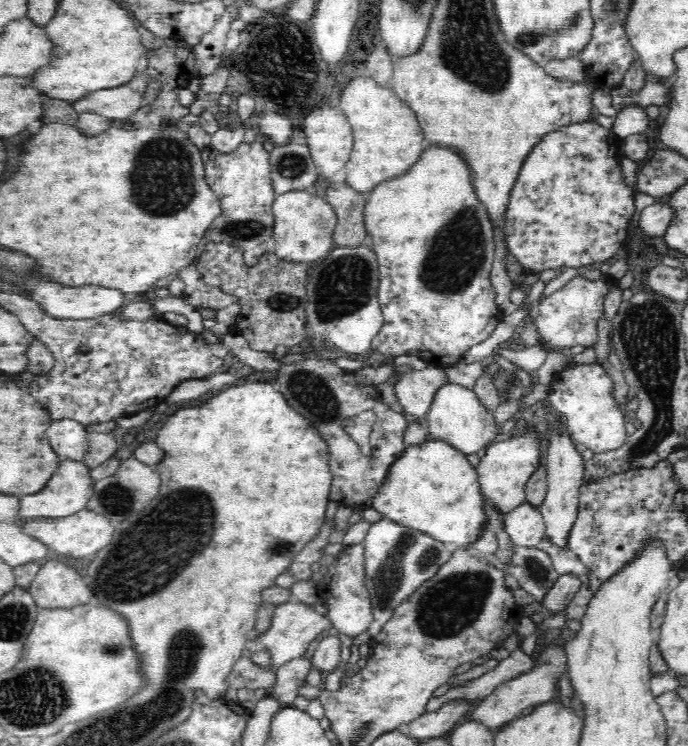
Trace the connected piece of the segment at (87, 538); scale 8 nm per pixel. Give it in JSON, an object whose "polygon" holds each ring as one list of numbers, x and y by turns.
{"polygon":[[88,508,80,509,74,514,68,516,52,518,52,517,32,517,23,518,23,525,20,525,24,534,37,538,46,546,60,552,60,554,68,554,68,556,92,556,96,550,100,550,102,546,106,546,113,534,114,524,104,515,98,514]]}

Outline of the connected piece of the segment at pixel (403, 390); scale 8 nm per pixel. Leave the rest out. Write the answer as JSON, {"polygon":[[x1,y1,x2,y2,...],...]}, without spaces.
{"polygon":[[428,363,427,369,406,369,404,373,400,373,392,385,392,392,396,402,406,413,417,417,425,416,434,392,446,380,446,373,442,366]]}

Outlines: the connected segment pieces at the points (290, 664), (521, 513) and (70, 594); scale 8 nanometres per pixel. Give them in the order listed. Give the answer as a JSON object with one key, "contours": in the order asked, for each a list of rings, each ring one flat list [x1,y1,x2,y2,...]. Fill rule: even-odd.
{"contours":[[[309,656,293,658,280,666,273,667,275,681,269,694,284,703,293,707,295,696,299,695,299,688,306,685,307,676,313,672]],[[522,501,503,517,504,532,516,545,534,547,545,534,545,522,539,507,528,501]],[[48,558,27,588,37,607,72,607,89,602,90,590,80,574,64,562,48,564]]]}

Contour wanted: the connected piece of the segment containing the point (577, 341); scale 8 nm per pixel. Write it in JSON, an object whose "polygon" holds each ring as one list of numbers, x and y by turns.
{"polygon":[[570,269,563,270,549,283,525,286,529,294,526,300,534,304,538,316,534,319,538,339,547,350,568,351,572,346,581,345,586,348,596,345,597,324,600,316,604,316,604,296,612,290,615,282,601,277,598,280,588,280,572,276]]}

